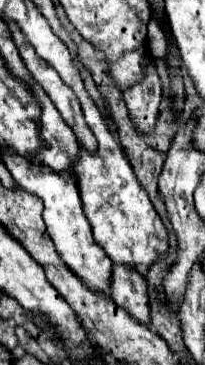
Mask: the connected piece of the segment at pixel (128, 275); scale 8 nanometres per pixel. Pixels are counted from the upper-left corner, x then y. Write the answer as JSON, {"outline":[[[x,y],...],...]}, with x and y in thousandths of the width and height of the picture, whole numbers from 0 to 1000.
{"outline":[[[590,721],[551,726],[541,753],[541,808],[551,819],[610,841],[668,879],[727,879],[727,814],[698,753],[649,742],[639,732],[600,732]]]}

